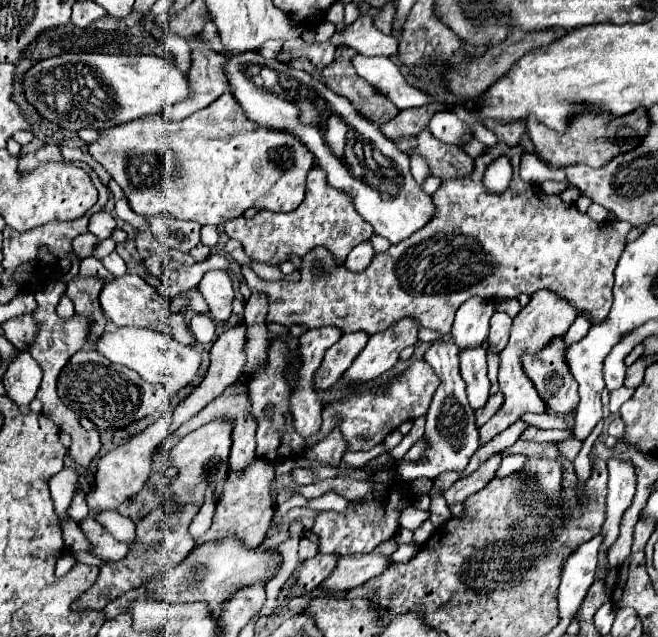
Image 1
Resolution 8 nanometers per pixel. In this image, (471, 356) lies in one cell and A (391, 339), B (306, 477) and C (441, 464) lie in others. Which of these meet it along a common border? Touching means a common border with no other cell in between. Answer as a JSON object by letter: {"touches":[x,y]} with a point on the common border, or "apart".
{"A":"apart","B":"apart","C":{"touches":[463,381]}}

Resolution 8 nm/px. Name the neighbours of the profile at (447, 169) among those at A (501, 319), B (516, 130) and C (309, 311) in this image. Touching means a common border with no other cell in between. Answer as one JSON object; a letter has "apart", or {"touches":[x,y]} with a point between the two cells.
{"A":"apart","B":"apart","C":{"touches":[461,175]}}

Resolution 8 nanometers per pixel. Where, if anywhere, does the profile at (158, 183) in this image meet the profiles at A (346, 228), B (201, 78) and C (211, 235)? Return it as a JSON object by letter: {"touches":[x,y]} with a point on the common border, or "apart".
{"A":{"touches":[301,200]},"B":{"touches":[195,111]},"C":{"touches":[210,224]}}

